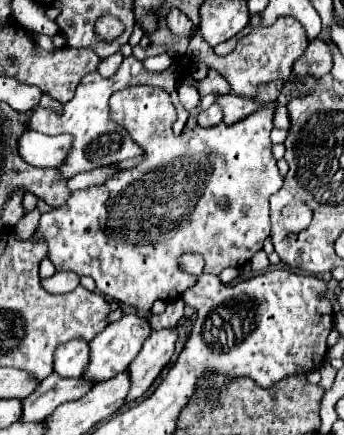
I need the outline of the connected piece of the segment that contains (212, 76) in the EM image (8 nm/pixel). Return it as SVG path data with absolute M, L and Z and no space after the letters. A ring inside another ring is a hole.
M210 68L208 74L206 74L206 78L200 80L198 90L200 90L202 96L213 93L226 94L226 92L232 92L230 86L228 86L228 82L226 82L226 78L222 78L222 76L218 74L218 70L214 70L214 68Z

